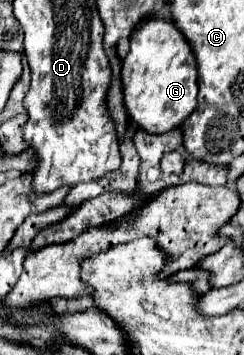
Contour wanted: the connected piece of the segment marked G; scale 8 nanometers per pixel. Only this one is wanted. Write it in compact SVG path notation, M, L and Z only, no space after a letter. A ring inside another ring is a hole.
M149 17L131 35L129 55L123 59L125 107L131 119L145 131L169 131L179 127L197 105L197 63L189 41L173 21Z

